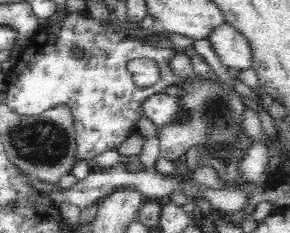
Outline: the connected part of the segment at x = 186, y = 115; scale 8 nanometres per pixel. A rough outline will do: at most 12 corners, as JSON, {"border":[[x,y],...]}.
{"border":[[156,94],[143,105],[158,128],[191,122],[179,95]]}

